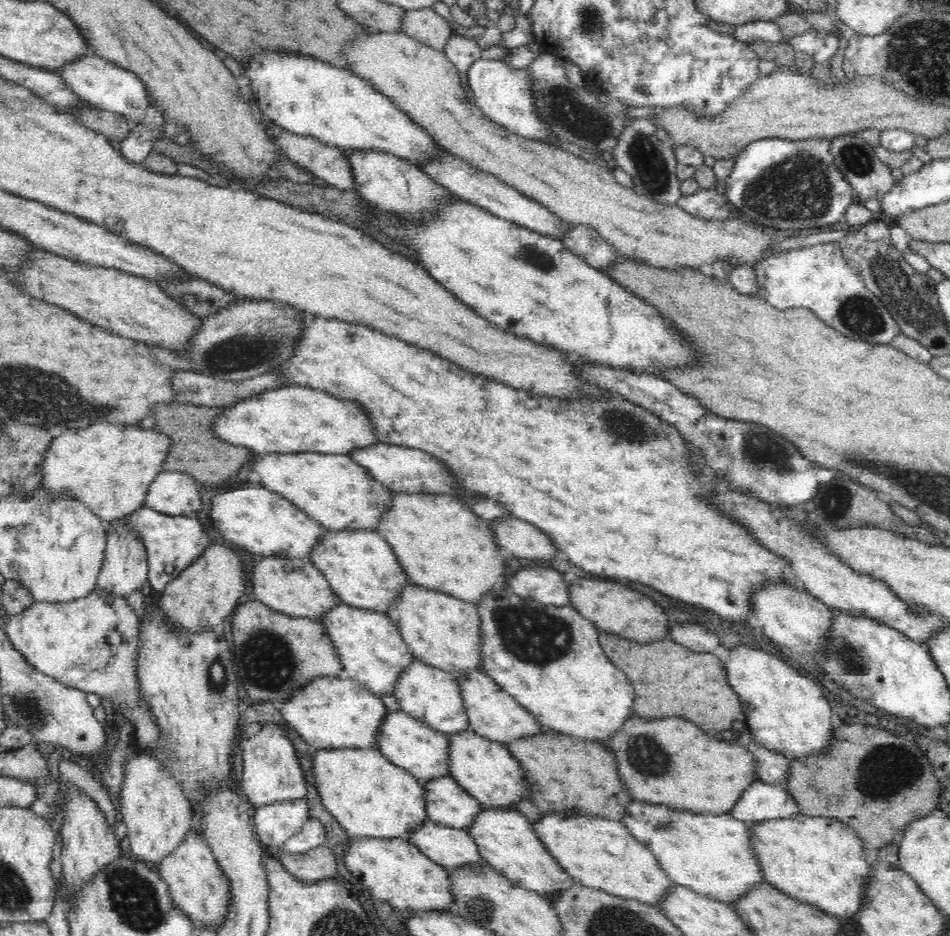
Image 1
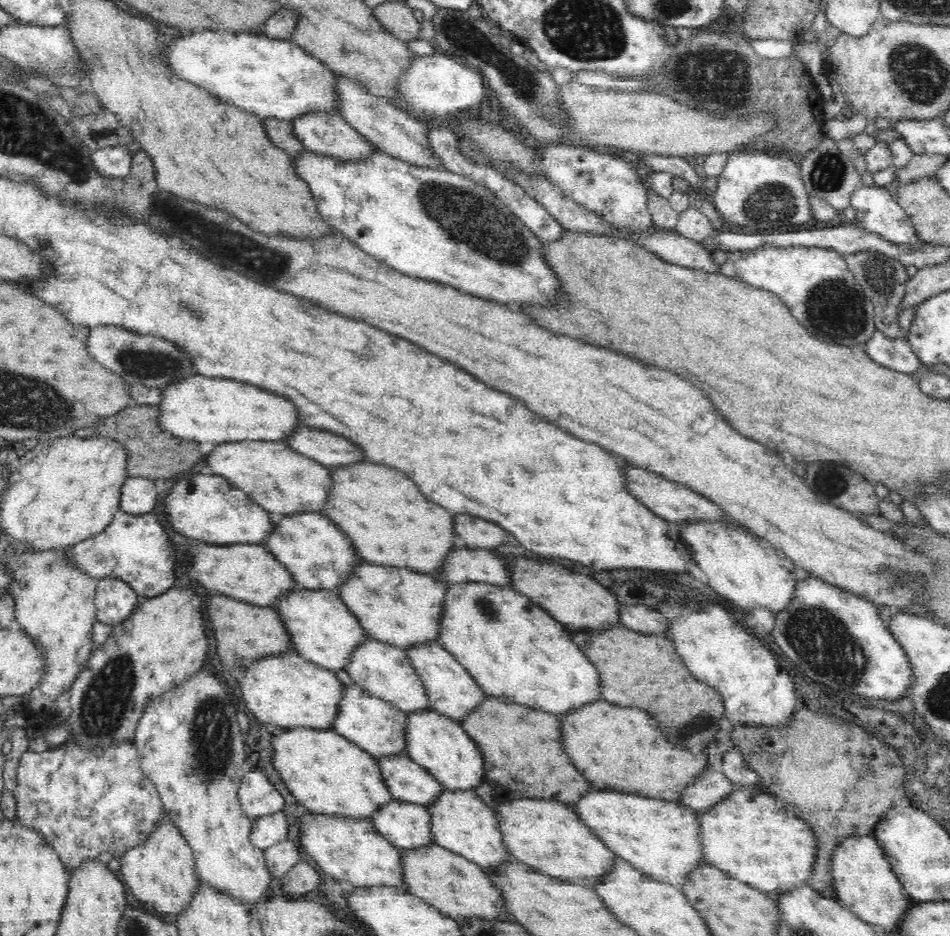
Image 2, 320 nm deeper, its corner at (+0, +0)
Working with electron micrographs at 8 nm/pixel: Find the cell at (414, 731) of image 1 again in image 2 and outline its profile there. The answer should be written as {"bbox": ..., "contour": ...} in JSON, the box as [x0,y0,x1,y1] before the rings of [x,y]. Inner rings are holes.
{"bbox":[333,683,409,759],"contour":[[[352,683],[346,685],[346,696],[342,700],[333,730],[377,759],[384,759],[386,756],[406,754],[409,744],[409,722],[408,715],[398,710],[393,704],[374,698],[363,688]]]}

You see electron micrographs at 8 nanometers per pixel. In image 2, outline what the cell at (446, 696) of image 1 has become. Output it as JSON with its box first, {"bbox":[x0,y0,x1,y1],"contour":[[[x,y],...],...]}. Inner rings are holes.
{"bbox":[346,639,432,715],"contour":[[[372,639],[366,640],[357,652],[354,652],[352,662],[346,668],[354,683],[374,698],[385,700],[393,704],[406,715],[412,712],[424,712],[432,710],[430,697],[426,693],[426,687],[418,671],[414,669],[412,659],[408,653],[400,647],[384,644]]]}

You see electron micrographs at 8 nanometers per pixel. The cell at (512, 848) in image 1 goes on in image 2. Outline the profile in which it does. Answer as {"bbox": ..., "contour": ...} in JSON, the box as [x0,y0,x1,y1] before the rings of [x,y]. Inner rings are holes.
{"bbox":[429,791,516,874],"contour":[[[448,791],[429,807],[432,814],[434,843],[480,865],[488,874],[494,874],[502,864],[516,861],[505,846],[504,835],[497,813],[488,804],[484,804],[472,791]]]}

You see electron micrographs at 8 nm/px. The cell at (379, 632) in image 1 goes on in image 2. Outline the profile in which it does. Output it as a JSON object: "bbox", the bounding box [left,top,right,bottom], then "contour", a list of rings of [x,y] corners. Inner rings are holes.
{"bbox":[272,590,370,671],"contour":[[[296,590],[288,592],[272,607],[281,614],[286,629],[293,636],[296,652],[324,669],[346,671],[354,652],[370,639],[360,619],[336,591]]]}

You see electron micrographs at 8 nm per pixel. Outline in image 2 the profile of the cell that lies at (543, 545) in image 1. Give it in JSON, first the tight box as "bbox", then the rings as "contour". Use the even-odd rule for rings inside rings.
{"bbox":[454,514,510,549],"contour":[[[454,514],[457,536],[462,545],[470,549],[491,549],[506,546],[510,533],[489,520],[478,520],[468,514]]]}

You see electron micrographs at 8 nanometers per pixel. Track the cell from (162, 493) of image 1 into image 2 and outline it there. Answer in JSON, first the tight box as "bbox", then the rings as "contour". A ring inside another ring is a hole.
{"bbox":[121,477,160,515],"contour":[[[128,477],[122,486],[121,510],[131,515],[154,512],[160,502],[160,492],[154,479]]]}

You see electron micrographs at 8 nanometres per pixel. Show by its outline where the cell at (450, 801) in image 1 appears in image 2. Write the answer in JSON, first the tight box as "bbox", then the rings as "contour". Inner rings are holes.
{"bbox":[378,754,445,807],"contour":[[[407,754],[386,756],[378,759],[378,763],[396,801],[430,807],[445,792],[440,781]]]}

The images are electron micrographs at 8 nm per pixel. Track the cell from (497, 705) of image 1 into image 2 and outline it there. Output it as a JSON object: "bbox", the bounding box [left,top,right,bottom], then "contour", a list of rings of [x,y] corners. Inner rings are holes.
{"bbox":[406,642,487,723],"contour":[[[438,642],[422,647],[408,648],[406,653],[412,659],[414,669],[418,671],[424,681],[426,693],[430,697],[430,705],[434,711],[460,723],[486,702],[487,694],[482,691],[482,687],[476,683],[466,667]]]}

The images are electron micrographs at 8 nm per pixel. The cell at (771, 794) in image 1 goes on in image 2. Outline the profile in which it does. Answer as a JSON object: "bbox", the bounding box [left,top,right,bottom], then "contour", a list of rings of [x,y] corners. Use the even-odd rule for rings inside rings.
{"bbox":[678,768,745,813],"contour":[[[708,768],[696,783],[678,801],[681,805],[690,806],[693,811],[708,813],[720,802],[727,800],[734,792],[744,790],[745,786],[738,786],[730,781],[723,771]]]}

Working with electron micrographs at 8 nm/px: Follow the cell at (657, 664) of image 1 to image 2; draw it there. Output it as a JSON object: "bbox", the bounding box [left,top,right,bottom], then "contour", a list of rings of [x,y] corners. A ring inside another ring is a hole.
{"bbox":[573,626,725,750],"contour":[[[624,626],[573,632],[573,637],[594,665],[598,664],[604,682],[604,700],[618,706],[638,706],[650,712],[664,724],[664,732],[674,744],[690,750],[704,750],[714,740],[720,730],[720,720],[725,716],[724,699],[713,686],[698,682],[692,676],[682,656],[676,652],[672,638],[658,638]]]}

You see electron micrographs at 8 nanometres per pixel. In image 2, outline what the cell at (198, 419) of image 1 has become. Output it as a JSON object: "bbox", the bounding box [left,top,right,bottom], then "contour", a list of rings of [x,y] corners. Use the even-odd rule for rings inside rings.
{"bbox":[95,405,208,481],"contour":[[[136,405],[99,419],[95,425],[100,437],[118,442],[131,453],[128,476],[174,481],[207,455],[208,447],[205,445],[179,438],[162,428],[160,416],[161,408],[158,406]]]}

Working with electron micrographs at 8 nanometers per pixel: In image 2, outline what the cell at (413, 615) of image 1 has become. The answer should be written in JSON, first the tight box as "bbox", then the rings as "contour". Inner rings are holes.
{"bbox":[338,562,449,651],"contour":[[[362,562],[338,595],[360,619],[362,627],[368,631],[368,638],[406,651],[440,640],[449,586],[447,582],[412,572],[409,568],[382,567]]]}

